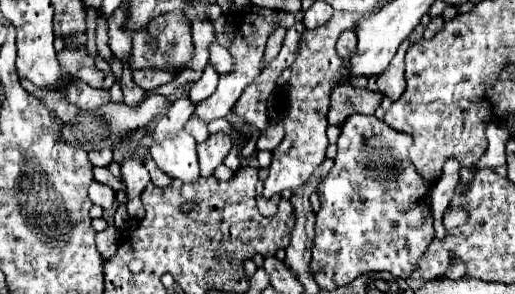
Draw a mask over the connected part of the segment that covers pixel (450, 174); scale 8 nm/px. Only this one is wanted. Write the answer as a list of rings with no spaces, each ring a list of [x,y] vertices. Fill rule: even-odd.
[[[450,158],[443,168],[443,176],[441,176],[431,190],[431,211],[434,218],[434,229],[437,238],[441,238],[441,236],[445,234],[442,217],[454,196],[455,188],[460,178],[460,169],[461,166],[459,162]]]

